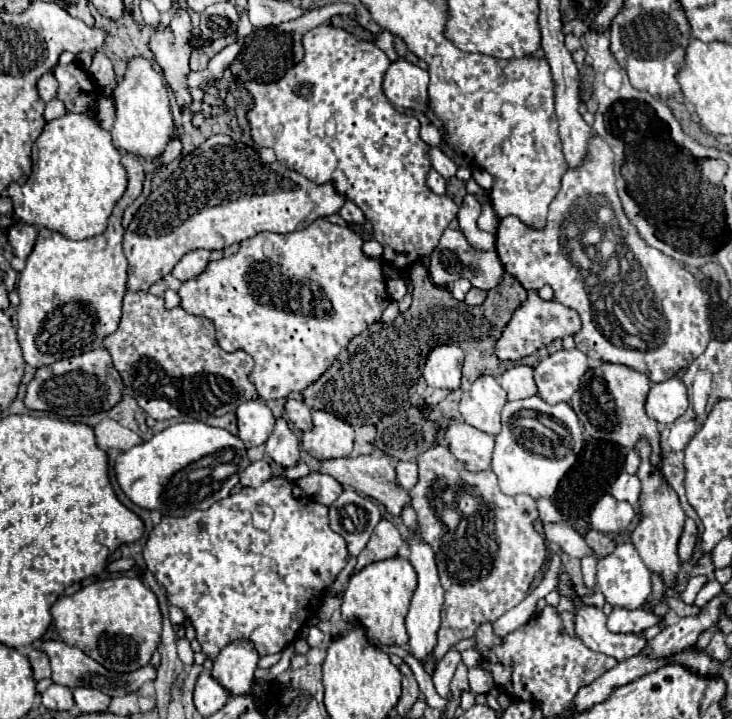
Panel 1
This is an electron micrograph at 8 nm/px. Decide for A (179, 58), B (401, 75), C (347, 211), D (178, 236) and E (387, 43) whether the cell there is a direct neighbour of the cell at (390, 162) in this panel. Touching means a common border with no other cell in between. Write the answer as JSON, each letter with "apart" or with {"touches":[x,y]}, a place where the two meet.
{"A":"apart","B":{"touches":[387,97]},"C":{"touches":[357,207]},"D":{"touches":[311,180]},"E":{"touches":[382,51]}}

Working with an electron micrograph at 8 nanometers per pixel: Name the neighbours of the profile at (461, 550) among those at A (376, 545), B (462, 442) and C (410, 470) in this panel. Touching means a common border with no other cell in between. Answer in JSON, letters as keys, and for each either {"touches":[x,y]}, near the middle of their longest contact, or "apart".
{"A":"apart","B":{"touches":[461,461]},"C":{"touches":[418,476]}}

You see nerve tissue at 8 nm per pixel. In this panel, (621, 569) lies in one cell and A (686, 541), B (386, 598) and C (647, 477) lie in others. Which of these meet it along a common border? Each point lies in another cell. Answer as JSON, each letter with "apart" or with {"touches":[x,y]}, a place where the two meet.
{"A":"apart","B":"apart","C":{"touches":[640,557]}}

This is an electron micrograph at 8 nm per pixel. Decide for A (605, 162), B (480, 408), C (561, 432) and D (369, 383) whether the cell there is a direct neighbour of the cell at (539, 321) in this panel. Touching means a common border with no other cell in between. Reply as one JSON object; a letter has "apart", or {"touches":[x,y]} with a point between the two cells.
{"A":{"touches":[571,309]},"B":"apart","C":"apart","D":{"touches":[506,326]}}

